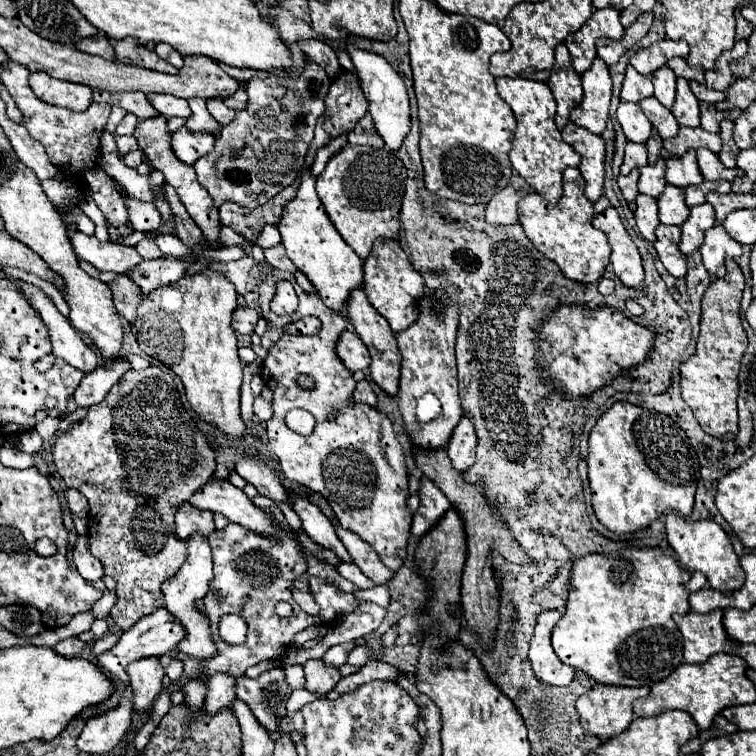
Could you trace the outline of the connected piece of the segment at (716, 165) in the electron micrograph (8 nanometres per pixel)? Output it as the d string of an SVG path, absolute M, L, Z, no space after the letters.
M707 148L697 150L697 164L705 180L729 180L733 182L737 176L741 176L739 168L725 168L717 154L709 152Z

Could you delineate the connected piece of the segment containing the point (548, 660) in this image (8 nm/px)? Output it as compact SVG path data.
M547 610L537 616L535 634L531 638L531 648L529 648L529 660L537 680L555 686L565 686L573 680L575 668L563 664L551 648L551 630L559 618L561 614L557 610Z

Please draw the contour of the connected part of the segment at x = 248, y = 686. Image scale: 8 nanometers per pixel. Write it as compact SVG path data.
M273 668L263 672L259 678L251 680L247 676L237 678L237 698L249 704L253 716L261 726L275 734L279 732L279 722L287 716L285 704L291 696L291 688L287 692L287 680L283 668Z

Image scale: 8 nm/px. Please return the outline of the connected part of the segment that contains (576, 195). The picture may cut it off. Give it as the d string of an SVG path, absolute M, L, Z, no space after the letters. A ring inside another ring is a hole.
M567 168L563 172L563 196L557 204L547 204L541 194L529 192L519 202L519 222L531 244L543 252L551 262L555 262L561 272L575 282L597 282L605 266L609 264L611 246L601 230L593 228L593 204L583 194L585 180L579 176L577 168Z

